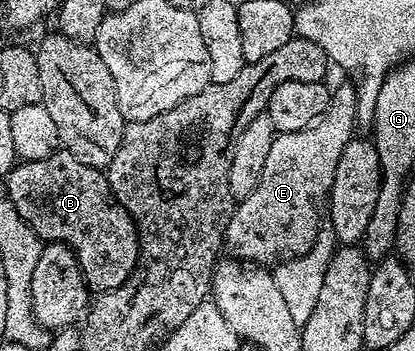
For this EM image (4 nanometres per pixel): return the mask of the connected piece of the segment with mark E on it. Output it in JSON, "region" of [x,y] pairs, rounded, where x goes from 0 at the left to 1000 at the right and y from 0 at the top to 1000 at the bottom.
{"region":[[[822,245],[800,259],[793,305],[769,330],[754,356],[720,365],[720,376],[667,382],[653,410],[653,433],[643,444],[643,470],[634,479],[634,501],[624,501],[624,524],[605,558],[578,567],[569,578],[557,627],[542,652],[540,709],[559,732],[617,746],[622,752],[667,752],[680,741],[720,735],[754,709],[764,687],[764,573],[781,567],[793,550],[807,479],[827,444],[827,422],[851,390],[851,370],[865,350],[865,268],[858,254]]]}

